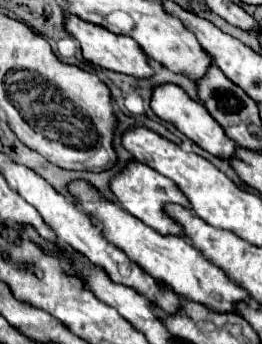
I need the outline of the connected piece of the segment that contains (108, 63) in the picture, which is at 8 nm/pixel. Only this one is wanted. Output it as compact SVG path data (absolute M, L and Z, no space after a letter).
M68 17L66 21L66 29L80 41L82 45L82 55L86 61L98 65L98 67L104 67L104 69L110 69L110 71L116 71L116 73L124 73L124 75L130 75L130 77L136 77L136 79L148 79L154 75L152 67L148 65L148 57L146 53L142 51L142 47L132 41L130 37L124 37L124 35L114 35L114 33L108 33L106 29L100 29L96 25L88 25L86 21L80 21L76 17Z

